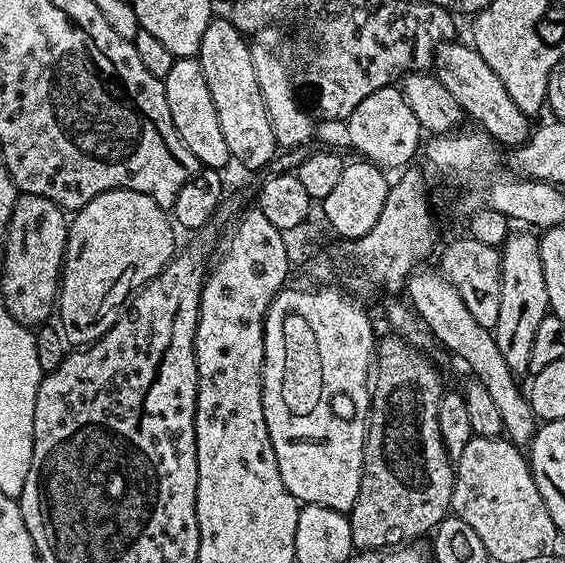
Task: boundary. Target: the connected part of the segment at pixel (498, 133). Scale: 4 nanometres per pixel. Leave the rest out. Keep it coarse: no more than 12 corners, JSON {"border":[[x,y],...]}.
{"border":[[441,43],[433,73],[500,147],[523,145],[532,119],[474,45]]}

